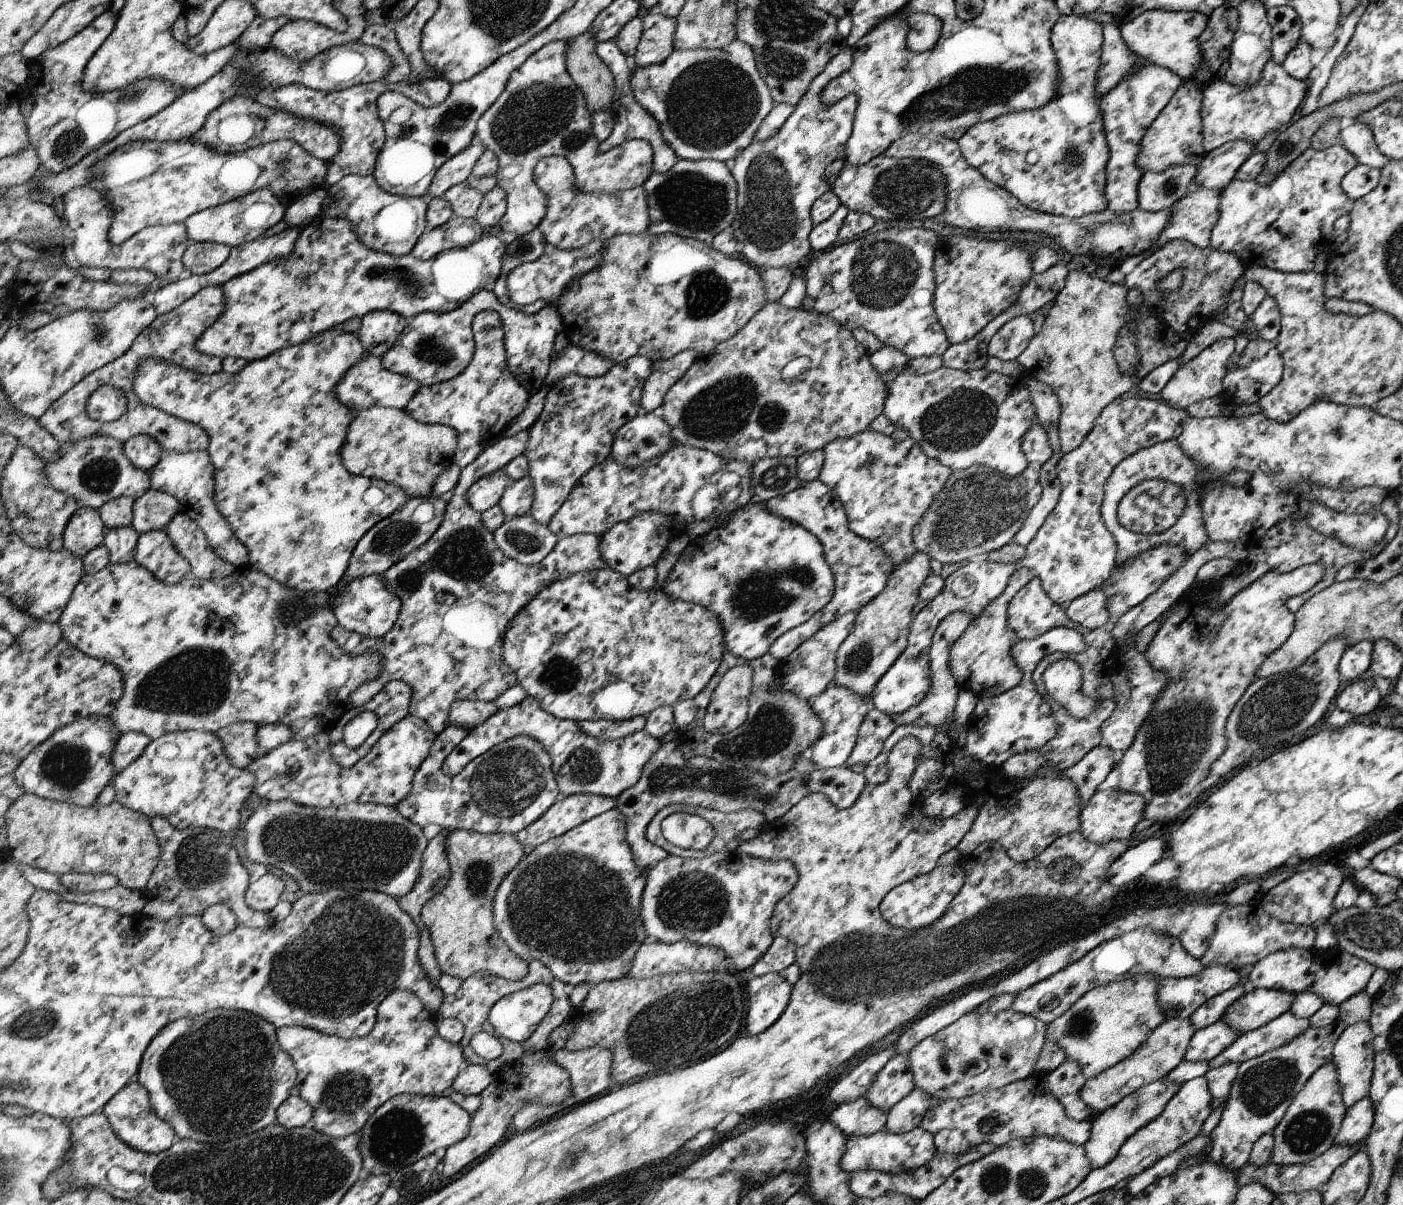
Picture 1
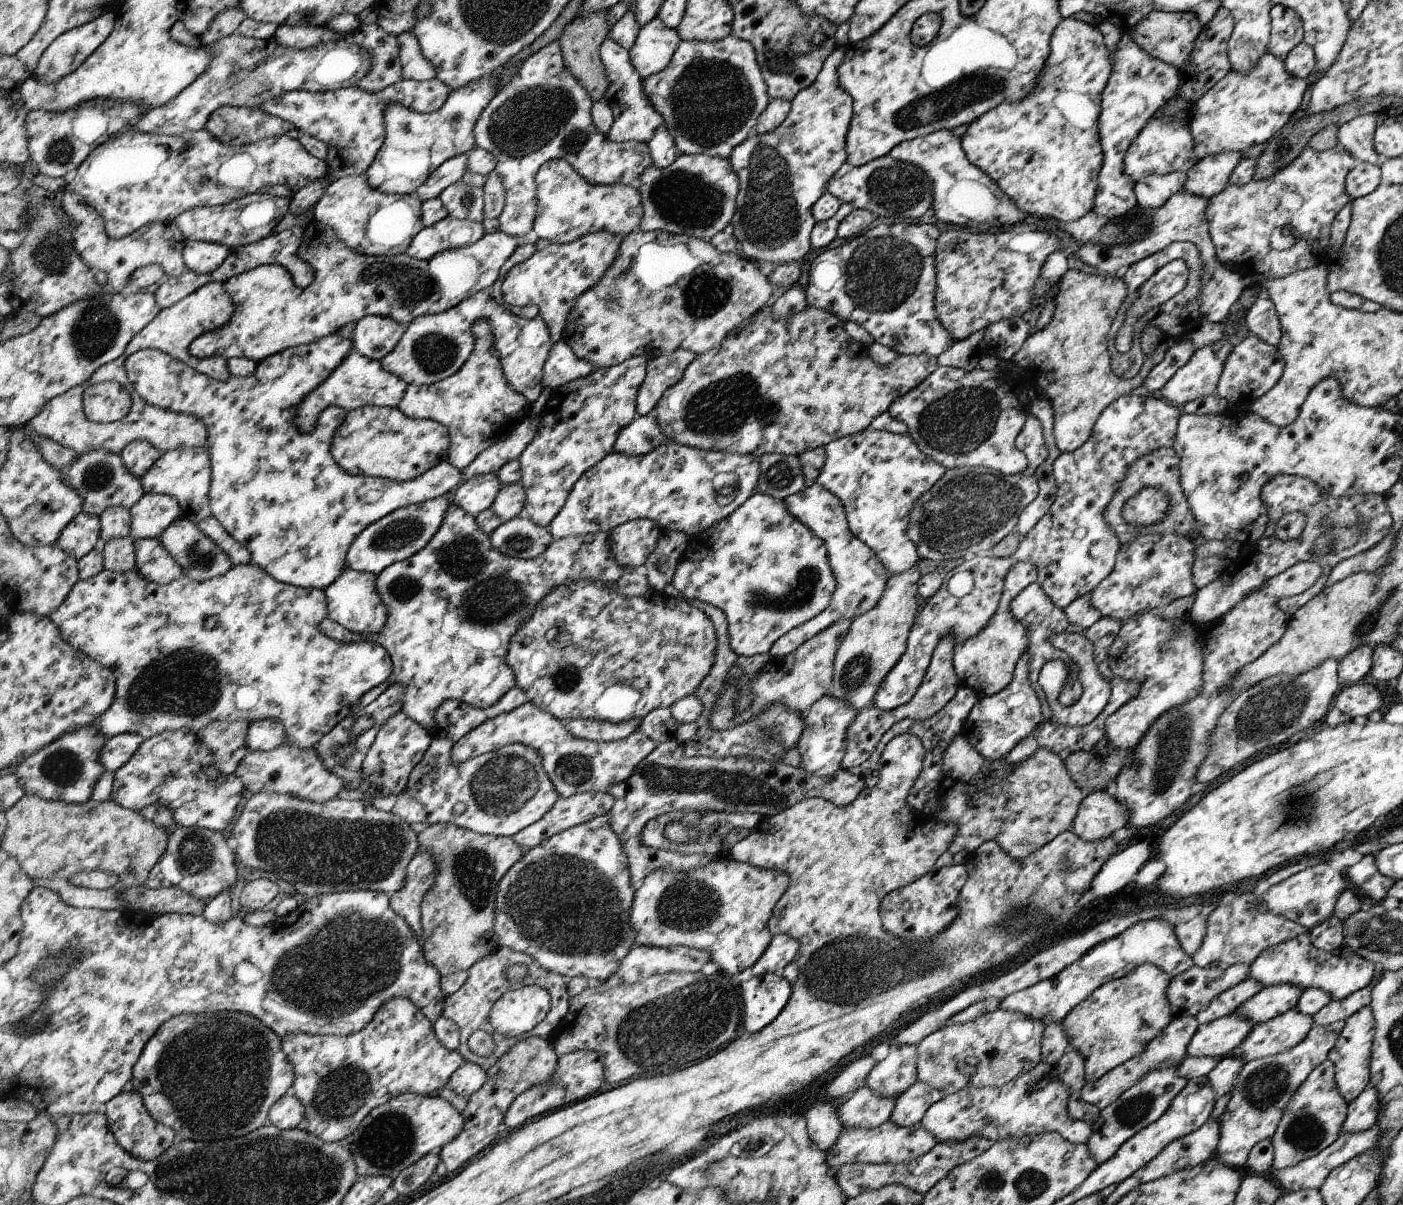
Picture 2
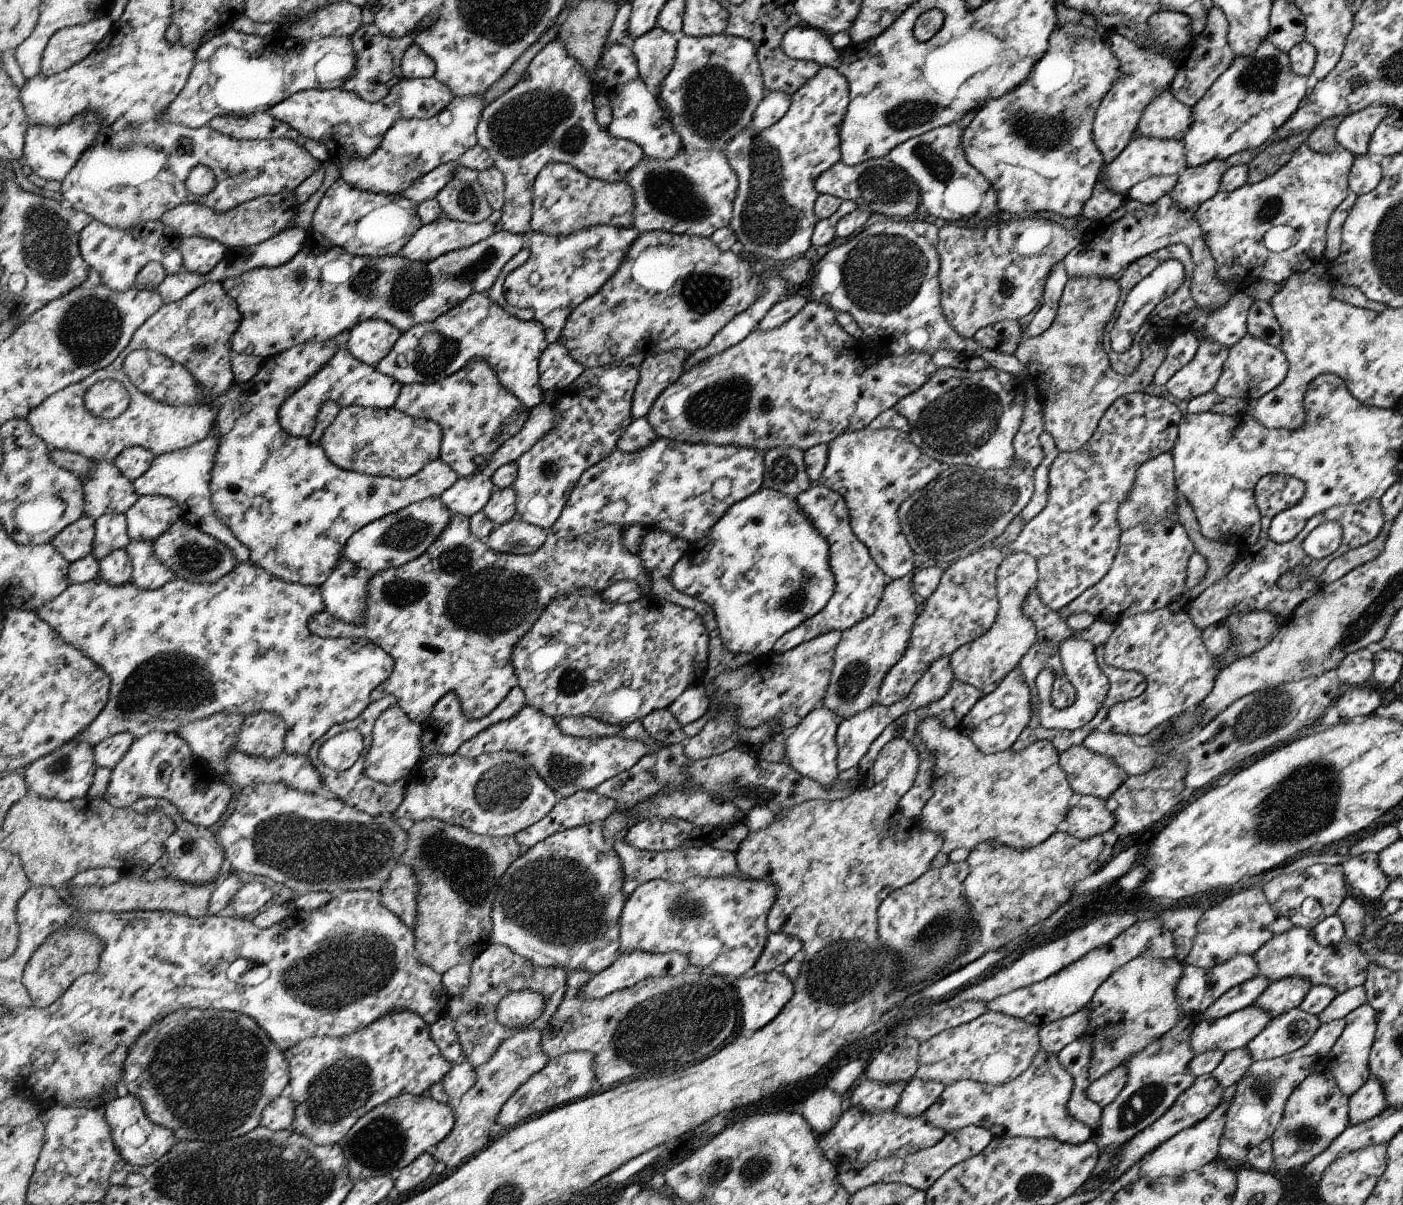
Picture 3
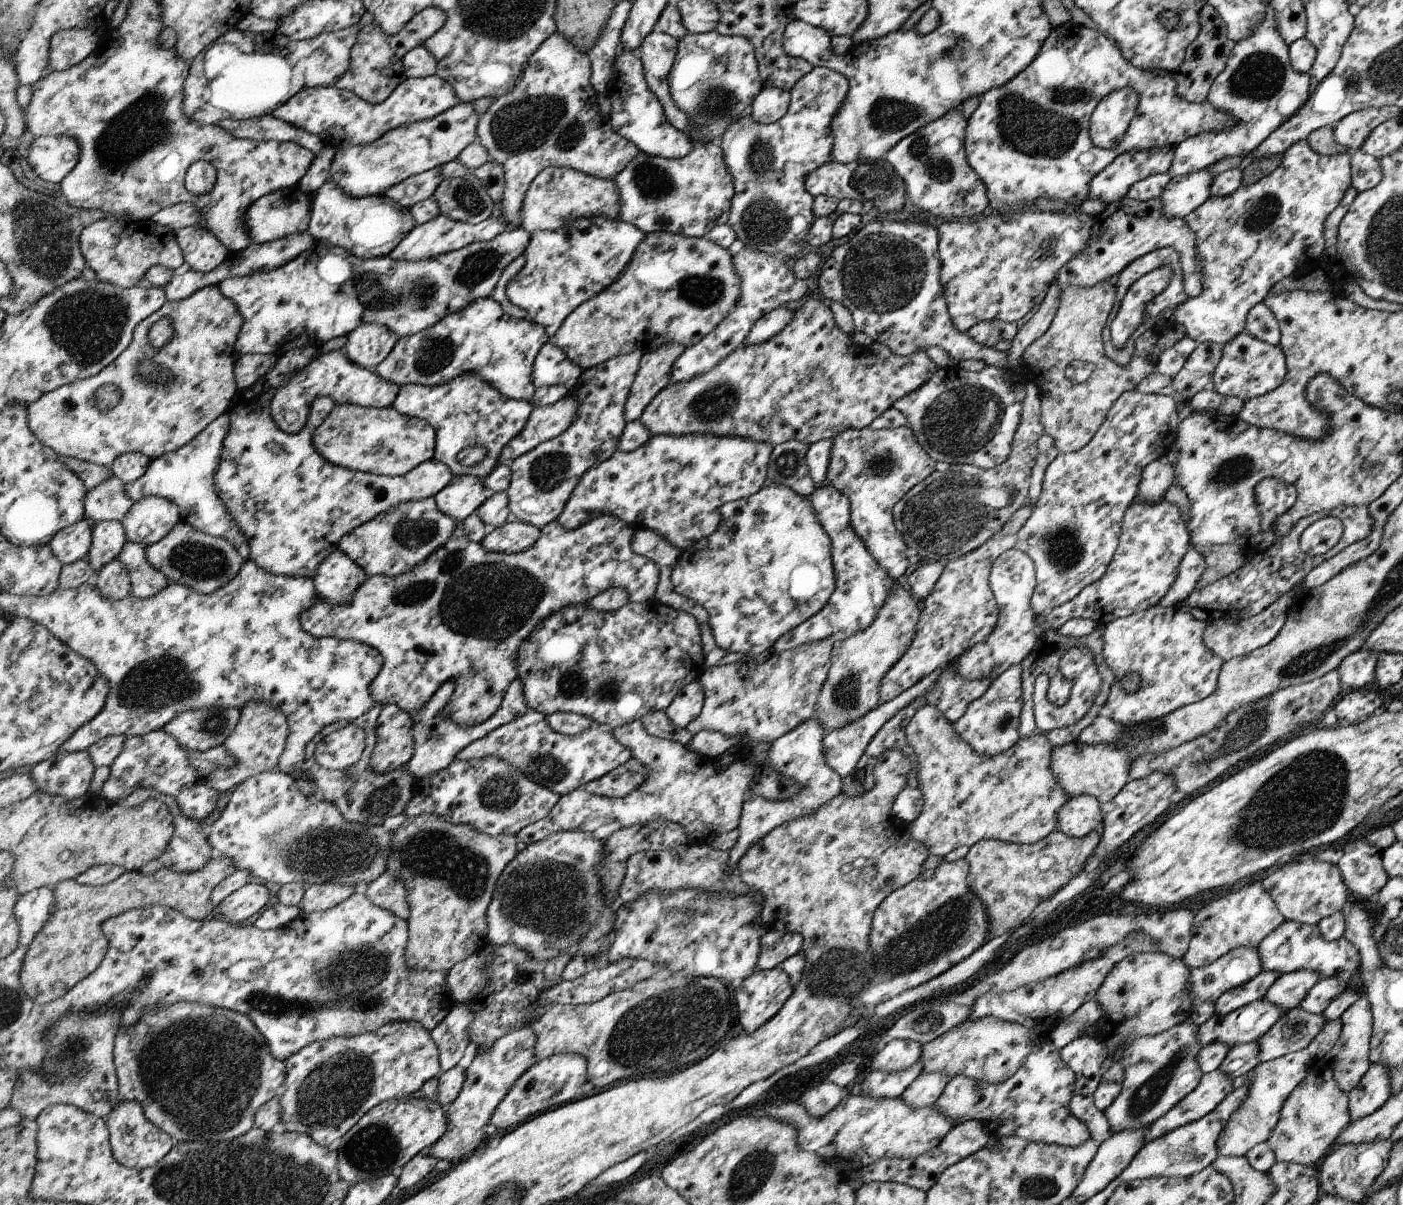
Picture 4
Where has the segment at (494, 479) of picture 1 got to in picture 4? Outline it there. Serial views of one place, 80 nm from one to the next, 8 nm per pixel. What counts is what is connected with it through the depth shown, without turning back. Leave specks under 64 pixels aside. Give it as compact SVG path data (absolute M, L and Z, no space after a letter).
M471 475L453 476L450 485L433 497L436 508L457 521L464 521L488 498L483 480Z

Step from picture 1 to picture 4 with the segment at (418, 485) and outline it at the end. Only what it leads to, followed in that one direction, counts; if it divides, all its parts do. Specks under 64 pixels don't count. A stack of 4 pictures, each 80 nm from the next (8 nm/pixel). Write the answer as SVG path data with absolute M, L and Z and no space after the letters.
M337 404L314 432L314 448L318 450L318 454L322 454L322 458L349 470L374 475L404 476L404 474L409 474L416 466L434 458L436 443L437 434L434 426L430 426L425 419L405 416L400 411L396 411L393 406L362 407Z

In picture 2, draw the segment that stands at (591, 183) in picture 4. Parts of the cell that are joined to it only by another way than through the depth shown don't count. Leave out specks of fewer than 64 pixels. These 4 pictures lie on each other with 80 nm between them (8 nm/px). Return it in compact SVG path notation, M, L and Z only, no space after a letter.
M555 158L541 166L536 175L538 218L533 226L538 239L564 245L600 231L628 235L642 226L641 192L633 185L592 185L577 174L565 159Z

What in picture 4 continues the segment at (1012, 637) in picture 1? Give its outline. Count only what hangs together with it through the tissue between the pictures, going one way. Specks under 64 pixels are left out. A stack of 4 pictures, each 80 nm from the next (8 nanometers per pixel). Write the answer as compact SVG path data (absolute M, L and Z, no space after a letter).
M1016 549L1003 553L994 562L990 574L990 586L1000 608L997 628L989 638L986 638L986 641L977 644L950 665L952 668L956 666L956 672L966 680L978 680L978 678L982 680L984 676L992 676L990 680L996 680L1002 672L1009 670L1010 666L1020 665L1025 661L1040 640L1034 630L1036 615L1030 606L1037 587L1037 570L1033 555Z

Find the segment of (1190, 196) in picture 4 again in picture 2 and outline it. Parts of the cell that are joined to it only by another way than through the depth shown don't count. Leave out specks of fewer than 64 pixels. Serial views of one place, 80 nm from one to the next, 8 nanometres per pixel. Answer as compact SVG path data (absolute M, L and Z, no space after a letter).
M1222 152L1206 156L1186 172L1182 191L1202 196L1206 200L1211 199L1227 188L1230 174L1241 160L1242 152Z

